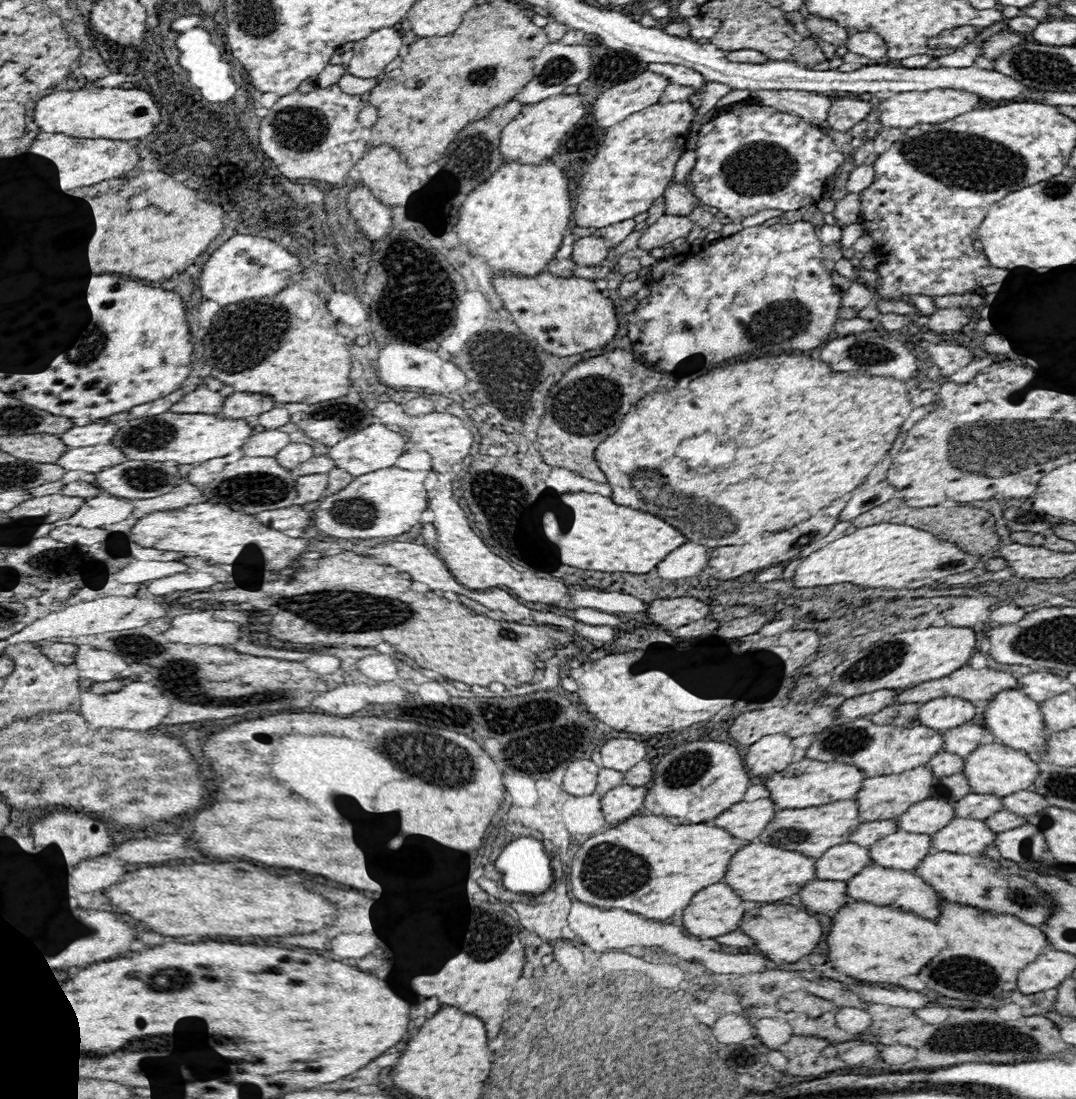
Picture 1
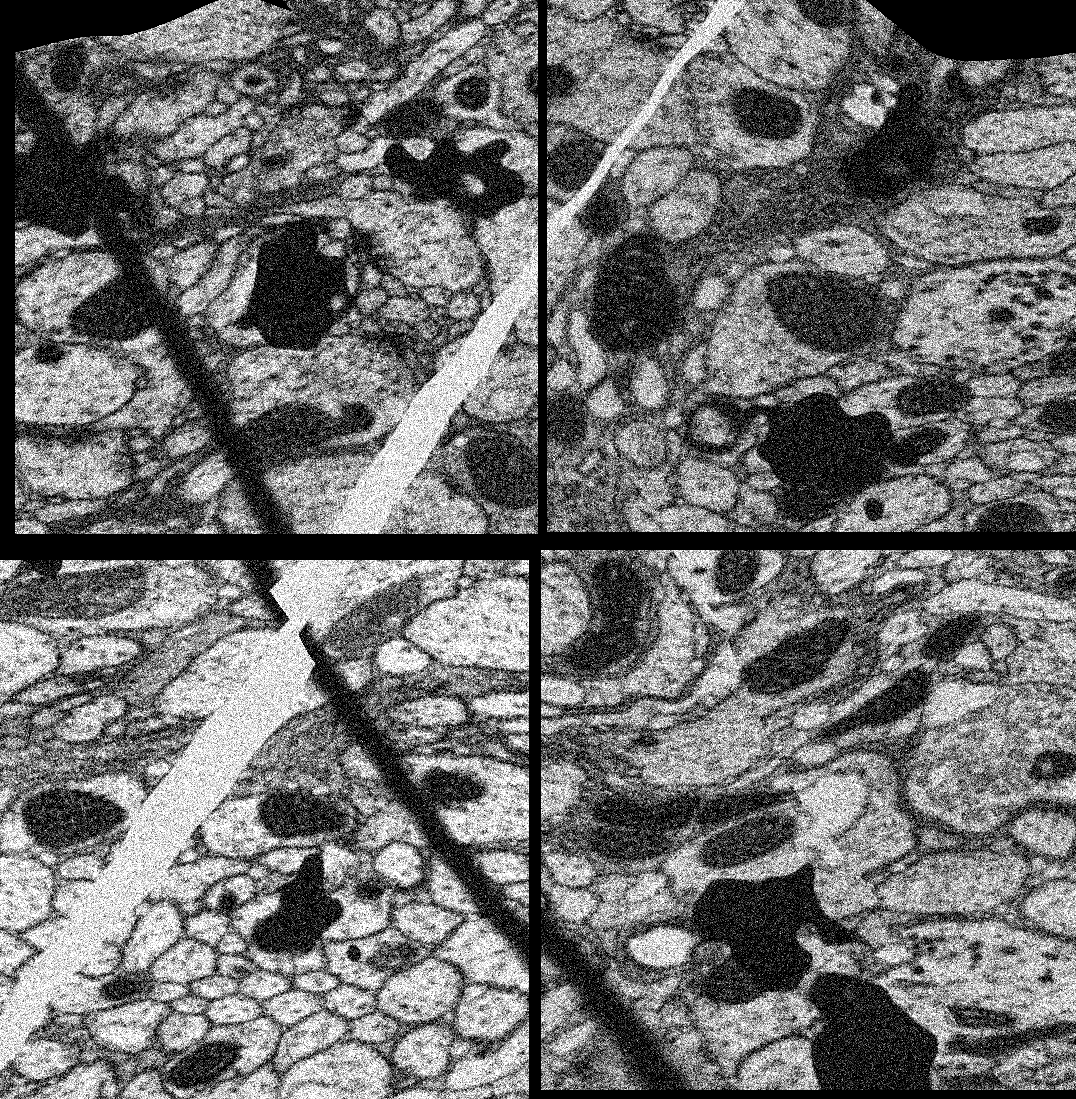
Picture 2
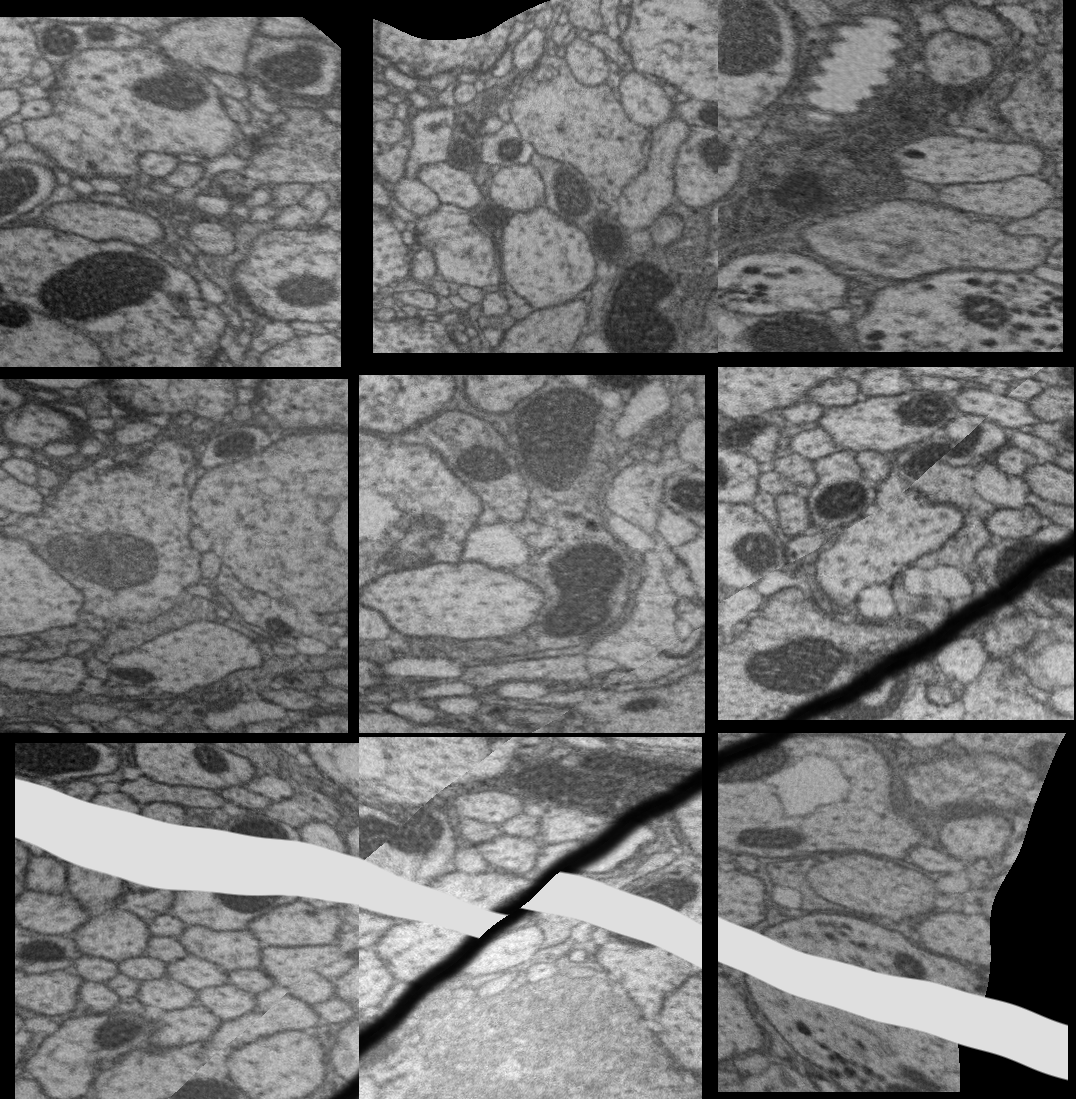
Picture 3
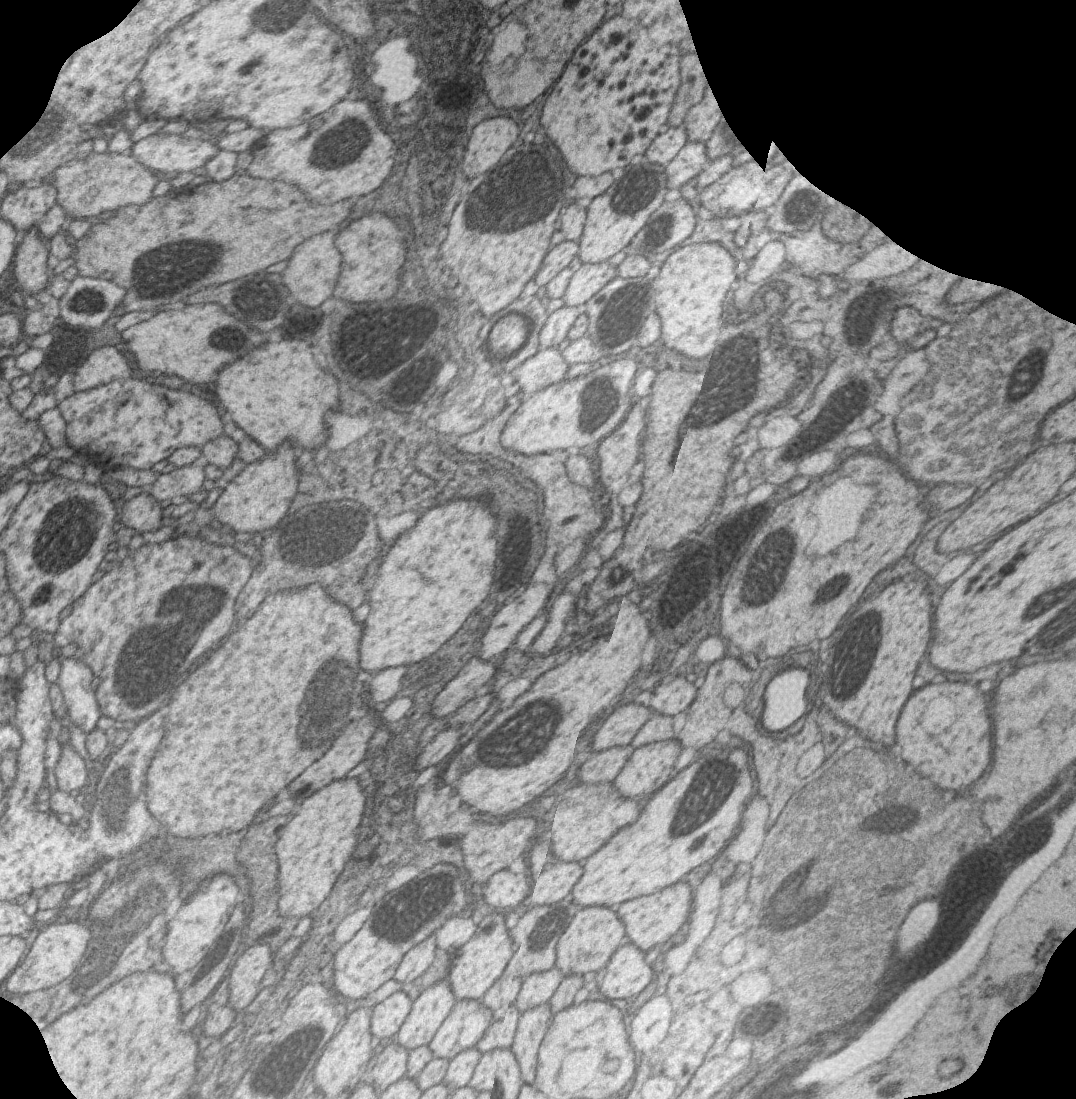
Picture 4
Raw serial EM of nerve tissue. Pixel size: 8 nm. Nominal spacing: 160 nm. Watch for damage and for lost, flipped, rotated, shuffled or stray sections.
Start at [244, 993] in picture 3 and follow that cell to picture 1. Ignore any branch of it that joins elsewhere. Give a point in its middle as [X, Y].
[900, 850]

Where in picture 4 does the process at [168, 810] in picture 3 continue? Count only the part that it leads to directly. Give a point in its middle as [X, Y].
[388, 1018]

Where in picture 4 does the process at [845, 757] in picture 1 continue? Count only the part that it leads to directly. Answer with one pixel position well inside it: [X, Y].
[429, 1009]

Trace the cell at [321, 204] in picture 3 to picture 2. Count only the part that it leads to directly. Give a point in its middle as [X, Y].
[195, 301]

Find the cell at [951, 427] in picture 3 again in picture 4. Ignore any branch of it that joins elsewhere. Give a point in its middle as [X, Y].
[686, 167]

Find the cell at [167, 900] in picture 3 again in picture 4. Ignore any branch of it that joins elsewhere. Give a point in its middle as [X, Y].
[392, 1062]

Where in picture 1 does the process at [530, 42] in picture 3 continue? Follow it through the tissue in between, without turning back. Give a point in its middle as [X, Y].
[618, 31]

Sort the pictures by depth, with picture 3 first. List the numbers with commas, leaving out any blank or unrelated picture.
3, 1, 2, 4

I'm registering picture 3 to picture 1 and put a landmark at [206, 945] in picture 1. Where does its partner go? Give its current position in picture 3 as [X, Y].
[879, 928]

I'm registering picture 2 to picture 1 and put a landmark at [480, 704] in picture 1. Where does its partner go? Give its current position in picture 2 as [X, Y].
[701, 798]

